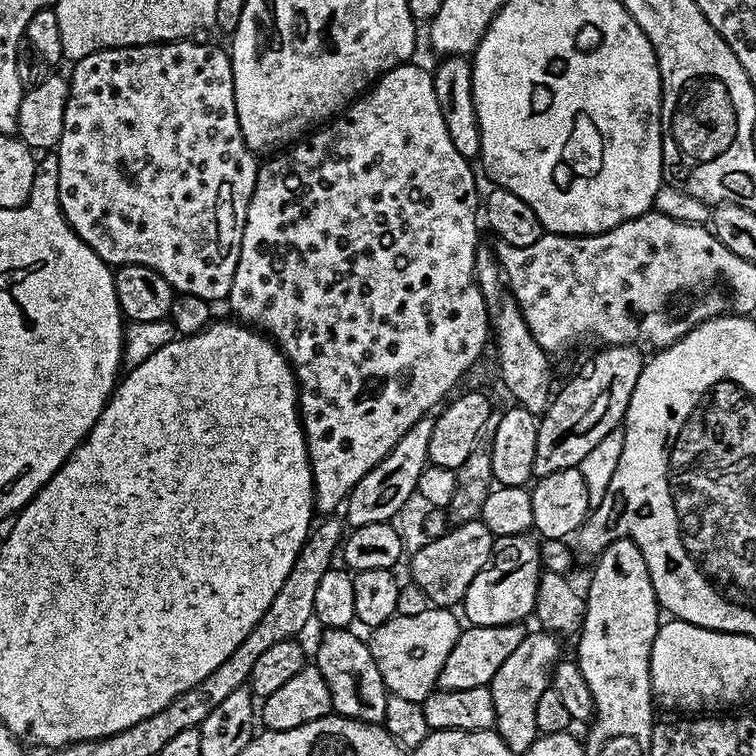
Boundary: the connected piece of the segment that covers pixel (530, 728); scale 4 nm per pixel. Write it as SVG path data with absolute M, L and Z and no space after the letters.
M543 630L535 631L529 631L518 645L518 650L514 650L514 654L510 654L510 658L498 666L498 674L494 674L490 685L496 715L494 730L513 754L523 754L536 741L538 733L534 709L538 707L538 698L542 698L542 694L550 687L552 670L562 656L561 641L557 637Z

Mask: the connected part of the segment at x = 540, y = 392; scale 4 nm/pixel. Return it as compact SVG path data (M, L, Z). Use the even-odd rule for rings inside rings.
M484 246L477 247L476 285L480 287L488 311L494 348L496 344L496 364L500 367L500 380L504 383L505 390L516 399L513 401L519 407L542 414L548 408L550 393L553 391L552 372L548 369L550 356L542 346L538 346L534 334L530 334L530 326L526 326L524 312L508 290L504 270L500 267L497 253L493 249L491 252Z

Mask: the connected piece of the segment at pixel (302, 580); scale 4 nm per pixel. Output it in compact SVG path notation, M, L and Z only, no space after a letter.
M336 518L321 520L324 521L321 524L319 521L308 533L308 540L302 546L290 574L286 574L286 582L282 582L282 590L278 590L278 594L274 594L274 602L270 602L266 614L262 614L262 618L254 626L254 630L250 630L250 634L246 634L246 638L238 646L238 650L234 650L234 654L230 654L230 658L226 658L226 662L222 662L222 666L218 666L218 670L214 670L214 674L206 677L197 688L191 688L178 694L178 698L174 698L174 702L170 702L170 706L166 706L166 710L158 710L155 719L160 723L160 729L156 732L157 741L160 744L171 742L181 730L199 728L200 723L206 718L206 714L210 714L210 710L214 710L214 706L220 705L229 694L234 694L234 690L247 685L250 670L254 670L254 662L258 662L260 655L269 646L297 639L301 635L299 632L308 623L310 625L313 623L316 614L314 594L318 590L318 581L322 579L322 574L326 574L328 568L333 567L335 560L332 559L335 556L337 559L338 549L346 535L345 525L343 523L340 525Z

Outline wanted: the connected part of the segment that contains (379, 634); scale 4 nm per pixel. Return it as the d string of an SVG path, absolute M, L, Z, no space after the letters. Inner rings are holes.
M430 606L422 614L393 616L382 626L371 629L372 657L391 695L423 705L424 699L437 687L442 666L454 650L462 631L462 620L452 608Z

